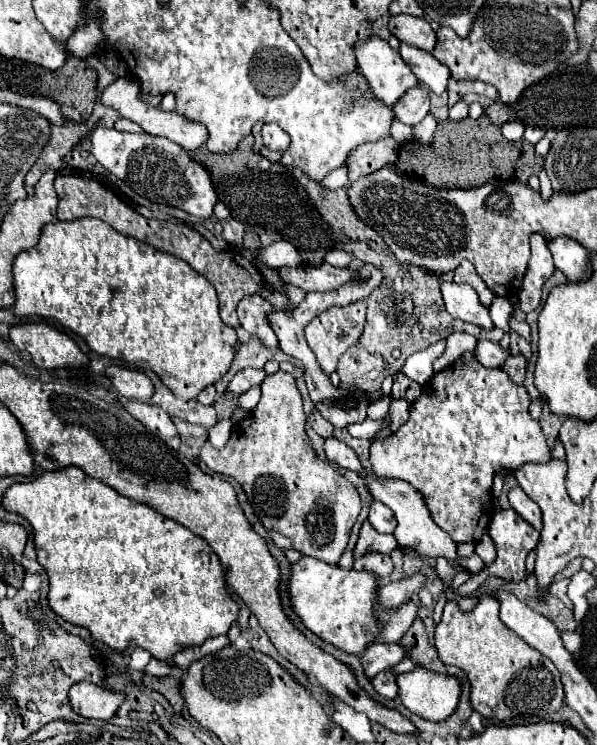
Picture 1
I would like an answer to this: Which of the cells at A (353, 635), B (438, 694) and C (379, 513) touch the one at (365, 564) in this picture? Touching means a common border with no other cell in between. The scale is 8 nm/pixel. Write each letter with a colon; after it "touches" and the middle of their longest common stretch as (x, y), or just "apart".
A: touches (367, 570)
B: apart
C: apart

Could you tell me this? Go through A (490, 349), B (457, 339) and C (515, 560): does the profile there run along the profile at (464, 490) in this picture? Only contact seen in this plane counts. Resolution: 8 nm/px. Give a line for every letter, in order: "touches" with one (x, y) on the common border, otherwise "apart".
A: touches (484, 365)
B: touches (455, 360)
C: touches (489, 520)

